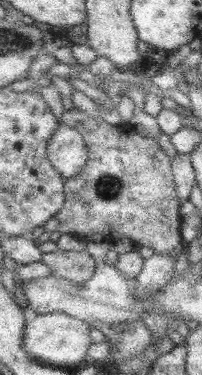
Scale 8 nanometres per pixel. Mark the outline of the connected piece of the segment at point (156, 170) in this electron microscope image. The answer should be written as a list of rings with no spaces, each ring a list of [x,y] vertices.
[[[69,106],[69,110],[61,118],[61,123],[77,128],[86,136],[90,148],[90,162],[78,176],[66,178],[66,206],[56,218],[45,225],[46,231],[83,236],[102,233],[106,241],[112,245],[130,237],[138,241],[139,245],[152,248],[157,254],[175,257],[181,255],[185,249],[183,242],[186,239],[182,234],[182,205],[174,164],[176,155],[169,155],[167,147],[163,147],[158,138],[143,135],[139,127],[107,123],[102,117],[87,115],[86,111],[81,111],[76,106]]]

